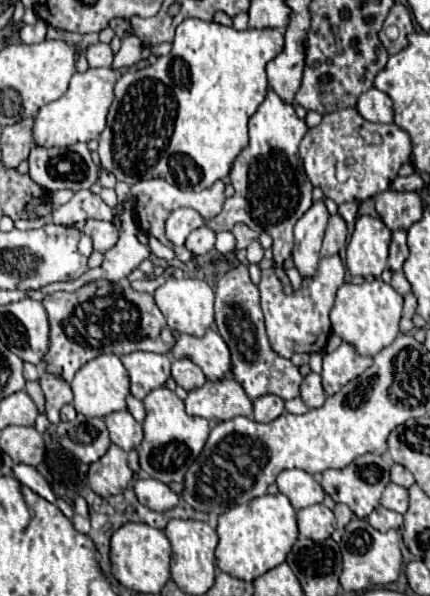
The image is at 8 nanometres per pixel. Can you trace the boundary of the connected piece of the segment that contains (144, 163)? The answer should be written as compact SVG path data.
M184 19L178 29L176 29L176 37L172 43L172 51L164 57L158 57L158 61L154 65L148 65L144 69L138 71L126 71L116 87L114 87L114 103L108 111L108 125L100 135L100 147L98 147L98 155L100 155L100 163L106 171L110 171L116 177L164 177L168 183L178 185L180 189L192 189L192 191L200 191L210 187L214 181L224 179L230 173L232 161L236 159L236 155L248 145L248 119L256 113L256 109L260 107L260 103L264 101L268 83L266 83L266 63L270 59L274 59L284 47L284 35L278 29L244 29L244 31L236 31L234 27L226 27L220 25L216 21L202 21L202 19Z

